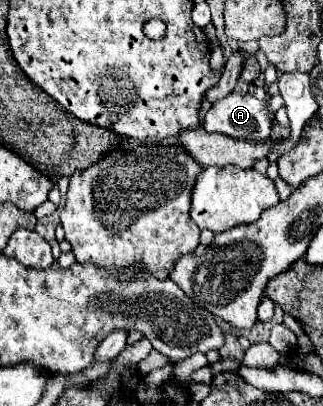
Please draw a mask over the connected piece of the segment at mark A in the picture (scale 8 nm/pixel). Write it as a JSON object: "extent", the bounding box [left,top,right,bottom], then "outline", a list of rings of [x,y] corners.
{"extent":[205,93,284,141],"outline":[[[229,93],[225,99],[211,105],[211,109],[205,115],[205,131],[209,133],[223,133],[237,139],[247,141],[267,141],[271,133],[271,123],[276,111],[284,107],[284,101],[278,93],[269,100],[260,101],[253,95],[241,95],[241,93]]]}

